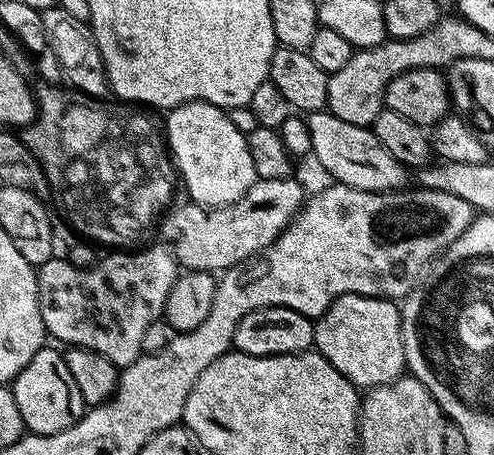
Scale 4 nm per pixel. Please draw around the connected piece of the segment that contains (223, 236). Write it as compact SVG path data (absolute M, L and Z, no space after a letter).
M293 176L279 180L262 178L254 182L253 187L230 206L199 206L192 200L186 201L186 206L181 206L178 210L170 209L164 215L160 223L161 230L165 233L164 241L185 270L229 270L235 264L267 249L288 228L290 220L298 211L298 207L293 206L293 201L301 204L307 197L307 190L297 186L295 179Z

